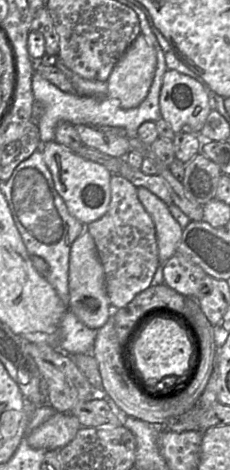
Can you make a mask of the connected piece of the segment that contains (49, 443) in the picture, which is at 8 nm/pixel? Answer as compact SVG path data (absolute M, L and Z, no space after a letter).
M55 413L36 427L28 436L32 448L47 451L60 450L67 445L84 426L71 413Z

